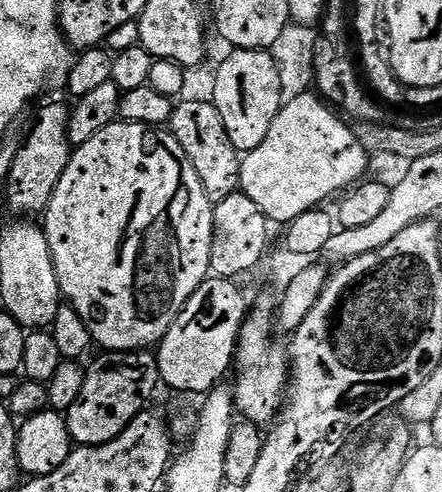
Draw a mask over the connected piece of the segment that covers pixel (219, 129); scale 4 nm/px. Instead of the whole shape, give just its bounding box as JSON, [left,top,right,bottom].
[170,100,240,199]

